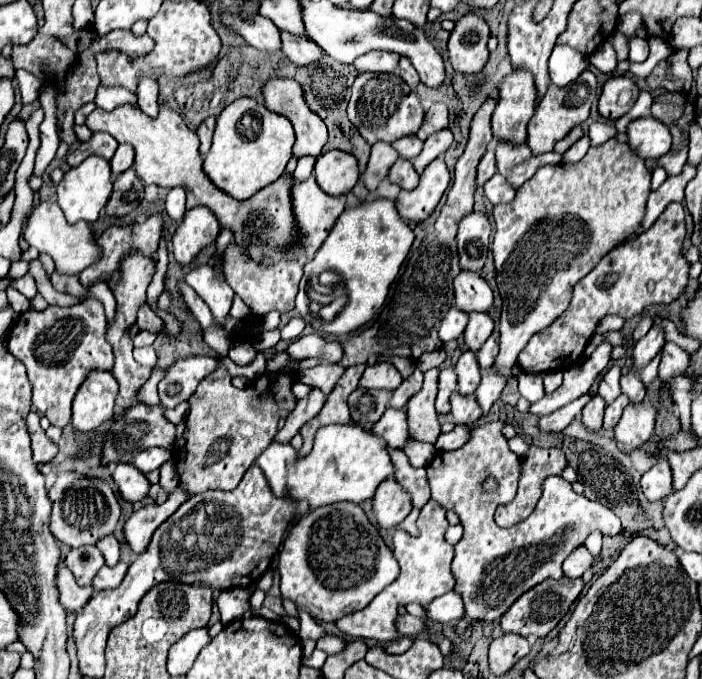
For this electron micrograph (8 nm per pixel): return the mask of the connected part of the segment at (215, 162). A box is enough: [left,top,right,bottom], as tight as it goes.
[204,96,294,200]

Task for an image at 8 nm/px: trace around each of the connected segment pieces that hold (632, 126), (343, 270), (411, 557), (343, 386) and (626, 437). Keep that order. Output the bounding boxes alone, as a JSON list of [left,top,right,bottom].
[[626,116,672,160],[296,198,414,336],[336,500,456,642],[300,364,364,456],[614,404,656,454]]

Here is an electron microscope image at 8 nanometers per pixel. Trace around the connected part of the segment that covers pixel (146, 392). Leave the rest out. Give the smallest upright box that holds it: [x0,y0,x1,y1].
[136,368,168,404]

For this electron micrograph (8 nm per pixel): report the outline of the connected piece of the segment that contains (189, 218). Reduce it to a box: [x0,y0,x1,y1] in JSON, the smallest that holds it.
[172,206,220,264]

